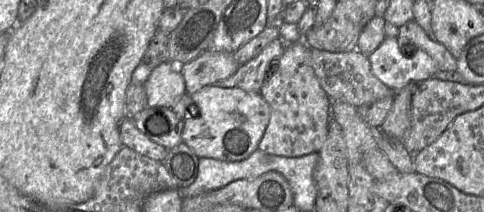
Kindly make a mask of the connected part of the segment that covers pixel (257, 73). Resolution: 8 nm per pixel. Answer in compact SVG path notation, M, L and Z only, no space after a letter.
M282 39L271 42L258 55L241 64L231 77L215 84L220 87L240 88L247 92L260 93L271 63L283 54L284 46Z

